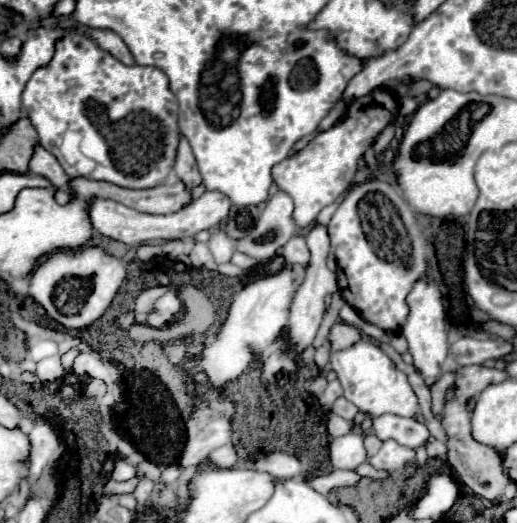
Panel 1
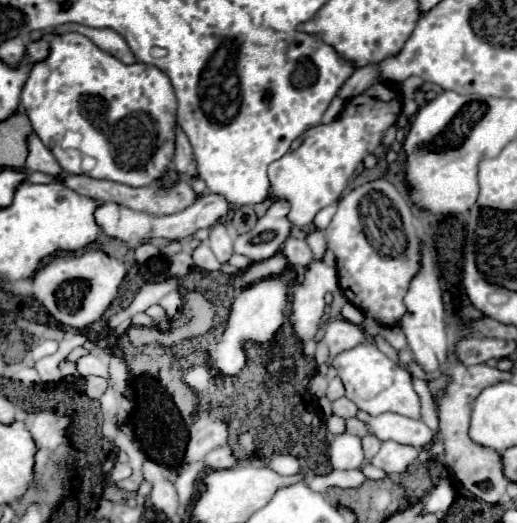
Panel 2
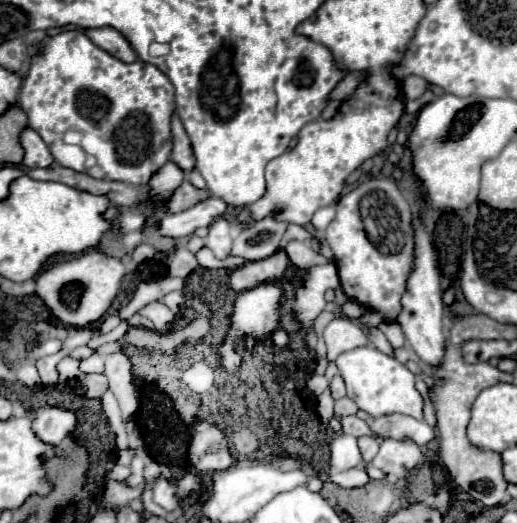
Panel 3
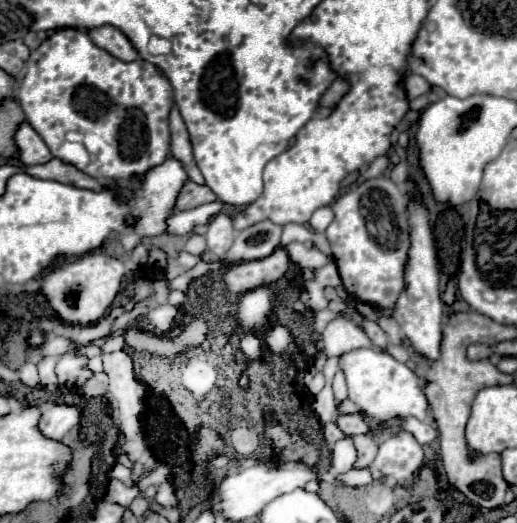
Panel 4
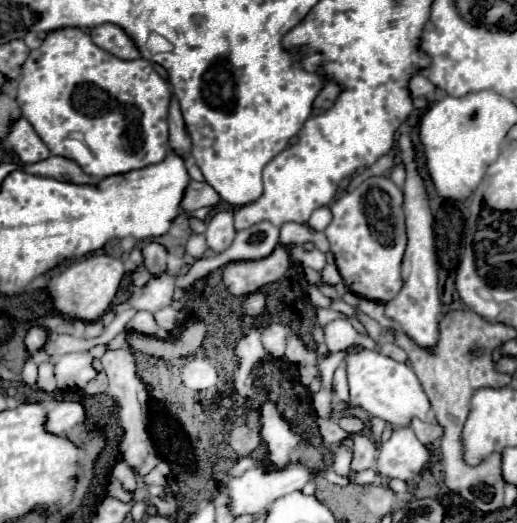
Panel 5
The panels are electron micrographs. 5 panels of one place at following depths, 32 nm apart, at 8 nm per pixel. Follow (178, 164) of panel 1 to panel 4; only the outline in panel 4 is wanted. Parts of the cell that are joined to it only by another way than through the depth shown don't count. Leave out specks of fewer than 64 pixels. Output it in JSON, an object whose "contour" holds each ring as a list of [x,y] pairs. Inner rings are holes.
{"contour":[[[176,104],[170,110],[170,148],[172,148],[172,156],[180,160],[182,164],[188,164],[192,160],[192,146],[190,146],[188,130],[184,126],[184,120]]]}

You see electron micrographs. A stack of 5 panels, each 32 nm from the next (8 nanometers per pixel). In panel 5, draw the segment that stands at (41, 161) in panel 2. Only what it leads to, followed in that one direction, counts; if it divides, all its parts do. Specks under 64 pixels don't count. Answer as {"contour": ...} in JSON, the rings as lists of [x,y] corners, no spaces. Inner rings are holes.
{"contour":[[[24,116],[10,124],[6,140],[10,142],[10,148],[18,154],[18,158],[24,164],[34,164],[50,156],[46,144],[40,140],[40,136],[34,132],[34,128],[28,124]]]}

